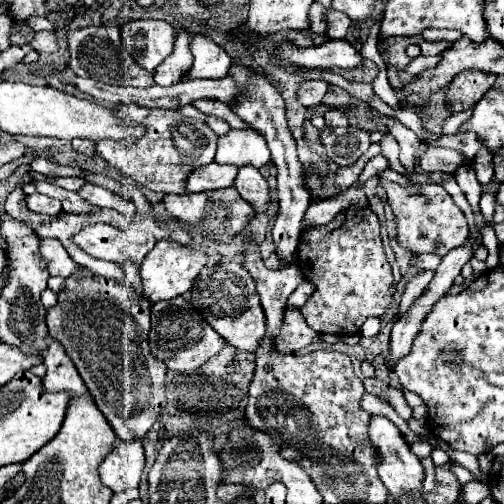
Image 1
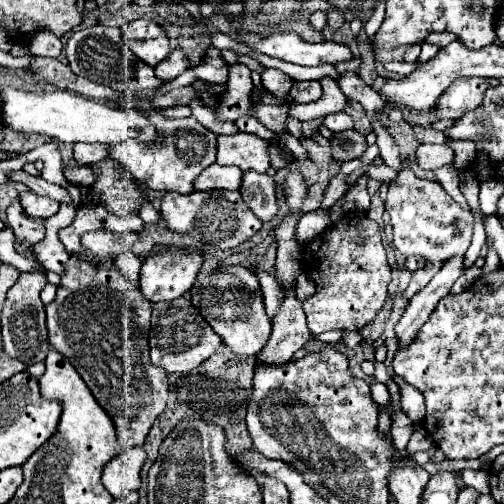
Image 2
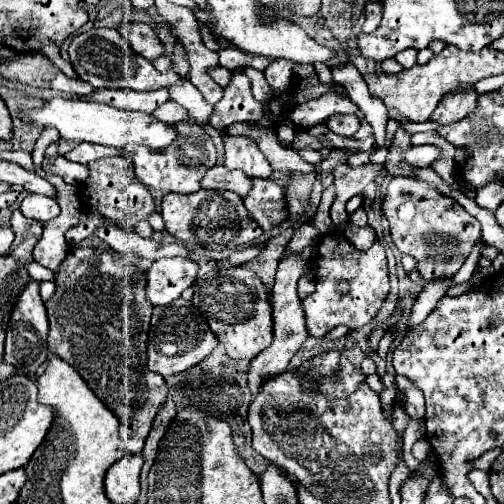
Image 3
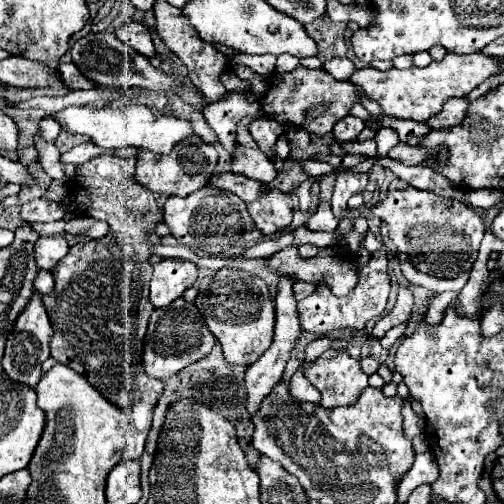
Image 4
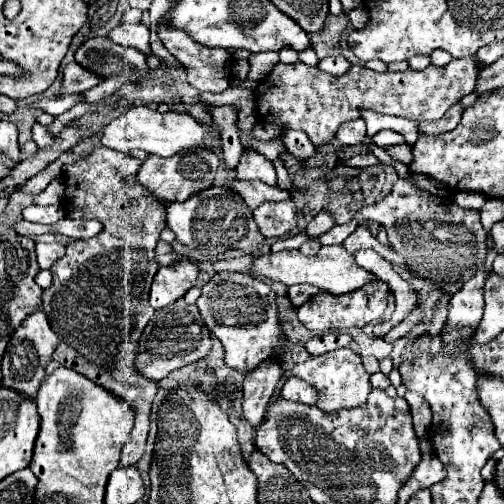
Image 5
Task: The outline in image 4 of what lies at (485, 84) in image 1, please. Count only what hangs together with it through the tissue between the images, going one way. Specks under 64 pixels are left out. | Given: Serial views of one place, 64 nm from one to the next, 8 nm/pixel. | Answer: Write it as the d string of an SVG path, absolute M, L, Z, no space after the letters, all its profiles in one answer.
M460 98L460 100L448 100L448 104L444 104L444 112L440 112L440 116L434 116L432 120L428 120L428 128L430 130L446 130L446 128L454 128L462 122L464 112L468 108L468 100Z

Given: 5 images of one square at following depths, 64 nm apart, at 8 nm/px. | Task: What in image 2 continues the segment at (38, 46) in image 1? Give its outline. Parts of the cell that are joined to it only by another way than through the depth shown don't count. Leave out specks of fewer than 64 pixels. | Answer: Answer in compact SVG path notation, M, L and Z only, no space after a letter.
M42 30L34 36L34 40L30 42L30 54L34 56L50 56L50 58L58 58L62 50L62 42L48 30Z

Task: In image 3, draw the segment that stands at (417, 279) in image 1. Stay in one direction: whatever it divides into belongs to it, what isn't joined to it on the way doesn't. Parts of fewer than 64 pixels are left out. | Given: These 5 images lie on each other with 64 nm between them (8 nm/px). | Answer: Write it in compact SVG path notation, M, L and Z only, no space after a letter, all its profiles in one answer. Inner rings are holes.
M394 176L386 198L382 202L382 214L390 222L390 236L394 246L402 254L416 258L416 270L424 280L440 276L454 276L466 262L472 248L482 240L480 222L470 216L458 202L438 194L432 186L418 182L410 176ZM438 236L450 236L452 242L444 242Z

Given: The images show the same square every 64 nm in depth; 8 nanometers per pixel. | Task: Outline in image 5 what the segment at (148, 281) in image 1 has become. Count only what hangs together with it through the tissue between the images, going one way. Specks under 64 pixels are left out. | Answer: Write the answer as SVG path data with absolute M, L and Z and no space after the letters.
M180 262L176 266L160 268L150 290L152 308L164 308L182 298L196 284L196 278L198 266L192 262Z

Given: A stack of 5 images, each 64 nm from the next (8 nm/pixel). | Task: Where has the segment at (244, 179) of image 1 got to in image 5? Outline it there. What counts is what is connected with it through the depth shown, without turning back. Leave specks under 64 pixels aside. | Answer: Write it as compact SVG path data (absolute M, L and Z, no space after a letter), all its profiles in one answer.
M292 200L262 204L254 210L254 220L266 238L282 238L298 222L298 210Z

